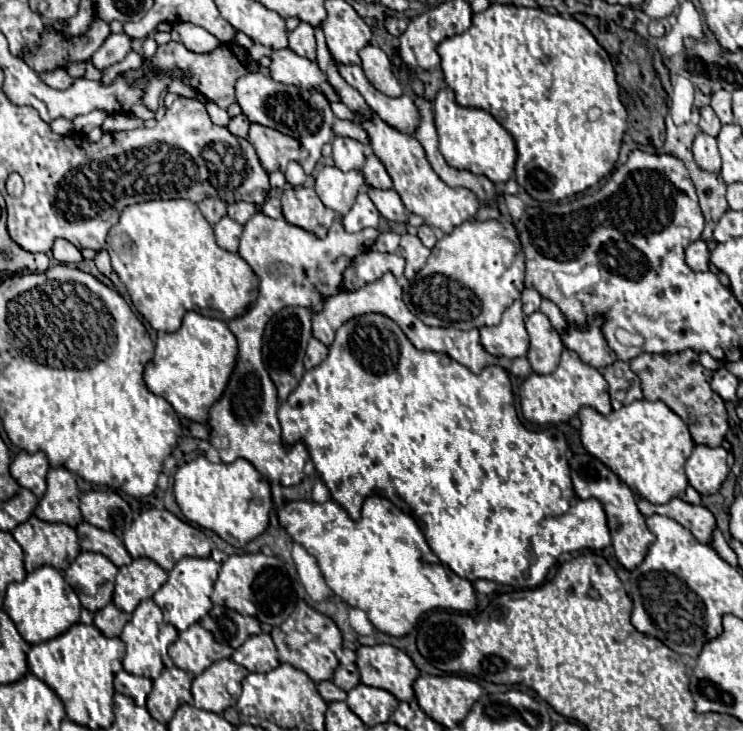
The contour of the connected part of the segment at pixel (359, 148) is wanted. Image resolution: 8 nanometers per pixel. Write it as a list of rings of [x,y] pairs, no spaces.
[[[336,136],[332,140],[332,158],[334,164],[348,172],[348,170],[360,170],[364,164],[364,146],[358,140]]]

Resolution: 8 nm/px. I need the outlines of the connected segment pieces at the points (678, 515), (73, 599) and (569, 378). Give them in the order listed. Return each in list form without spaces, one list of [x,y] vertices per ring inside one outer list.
[[[672,498],[670,502],[660,504],[660,506],[650,504],[648,500],[638,500],[638,508],[644,516],[652,516],[652,514],[670,516],[672,520],[688,528],[696,536],[696,540],[702,544],[710,544],[712,532],[716,530],[716,518],[708,508],[688,504],[680,498]]]
[[[42,566],[30,572],[22,582],[14,582],[8,586],[4,598],[4,612],[8,612],[28,644],[38,644],[60,636],[70,626],[80,622],[80,600],[56,568]]]
[[[564,350],[562,358],[560,358],[560,366],[556,372],[552,374],[530,374],[522,386],[520,386],[520,404],[522,404],[522,416],[526,422],[530,424],[560,424],[560,422],[570,422],[570,418],[574,418],[578,414],[580,408],[588,406],[598,410],[600,414],[610,414],[612,406],[610,406],[610,396],[608,396],[608,384],[604,380],[604,376],[584,364],[576,352],[572,350]]]

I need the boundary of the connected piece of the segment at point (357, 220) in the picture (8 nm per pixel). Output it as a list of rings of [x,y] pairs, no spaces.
[[[360,192],[352,210],[342,218],[342,224],[348,232],[360,232],[370,226],[378,226],[380,212],[376,210],[374,202],[368,198],[366,192]]]

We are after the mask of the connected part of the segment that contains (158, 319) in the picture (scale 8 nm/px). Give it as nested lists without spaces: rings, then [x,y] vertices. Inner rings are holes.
[[[148,200],[126,206],[116,226],[110,228],[106,238],[106,252],[112,260],[112,270],[126,286],[132,304],[144,316],[144,320],[158,332],[176,332],[182,324],[182,316],[188,310],[214,310],[214,316],[228,322],[246,312],[256,298],[258,278],[240,254],[220,248],[214,240],[214,230],[190,200]]]

